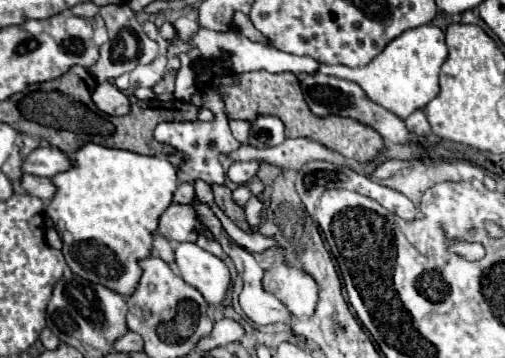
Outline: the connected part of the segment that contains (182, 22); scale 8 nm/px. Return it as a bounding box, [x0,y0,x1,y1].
[173,16,197,42]

